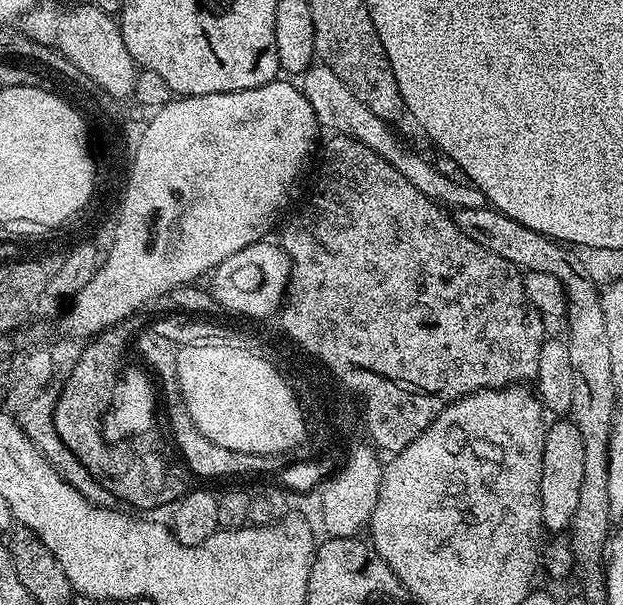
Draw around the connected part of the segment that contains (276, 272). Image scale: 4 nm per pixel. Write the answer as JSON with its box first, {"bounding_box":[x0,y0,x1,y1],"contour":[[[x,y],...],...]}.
{"bounding_box":[209,239,291,319],"contour":[[[264,239],[229,255],[210,274],[209,289],[217,294],[214,304],[231,313],[240,313],[246,319],[250,314],[260,314],[264,319],[270,313],[278,314],[287,295],[287,284],[291,281],[291,260],[282,244]]]}

